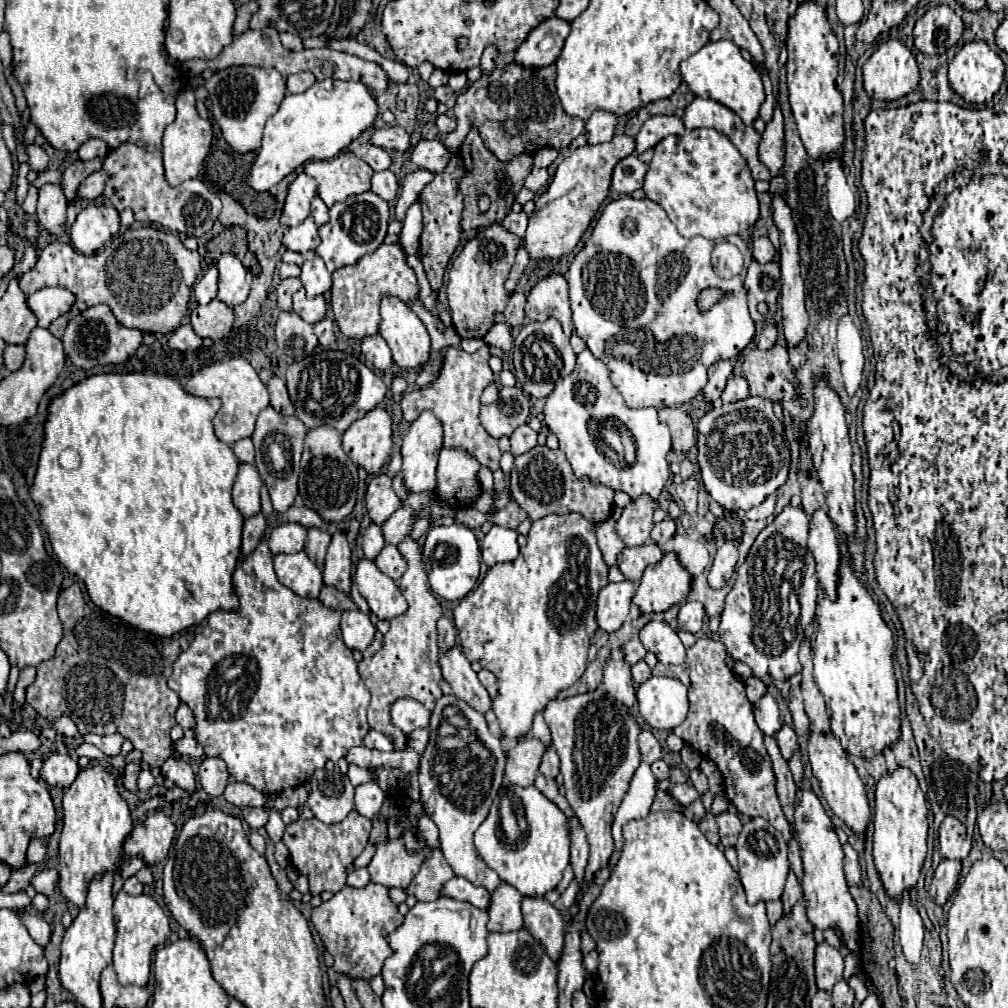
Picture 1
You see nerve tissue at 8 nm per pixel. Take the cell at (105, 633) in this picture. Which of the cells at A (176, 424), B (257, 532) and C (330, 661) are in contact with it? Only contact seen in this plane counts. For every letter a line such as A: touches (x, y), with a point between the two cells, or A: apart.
A: touches (147, 631)
B: apart
C: touches (172, 670)

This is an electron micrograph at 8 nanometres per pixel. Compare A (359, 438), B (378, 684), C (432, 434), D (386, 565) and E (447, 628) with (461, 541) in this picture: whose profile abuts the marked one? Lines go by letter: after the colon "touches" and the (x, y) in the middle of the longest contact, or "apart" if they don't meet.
A: apart
B: touches (427, 576)
C: apart
D: apart
E: apart

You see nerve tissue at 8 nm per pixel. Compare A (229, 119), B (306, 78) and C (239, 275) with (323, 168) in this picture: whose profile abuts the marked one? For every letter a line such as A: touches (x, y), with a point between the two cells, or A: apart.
A: apart
B: apart
C: apart

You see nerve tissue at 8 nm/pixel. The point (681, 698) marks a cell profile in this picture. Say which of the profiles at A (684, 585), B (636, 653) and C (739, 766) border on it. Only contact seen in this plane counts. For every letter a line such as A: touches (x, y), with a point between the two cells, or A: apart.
A: apart
B: apart
C: touches (687, 695)

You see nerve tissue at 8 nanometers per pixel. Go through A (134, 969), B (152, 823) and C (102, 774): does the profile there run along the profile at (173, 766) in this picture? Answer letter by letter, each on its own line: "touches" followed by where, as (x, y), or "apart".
A: apart
B: apart
C: apart

